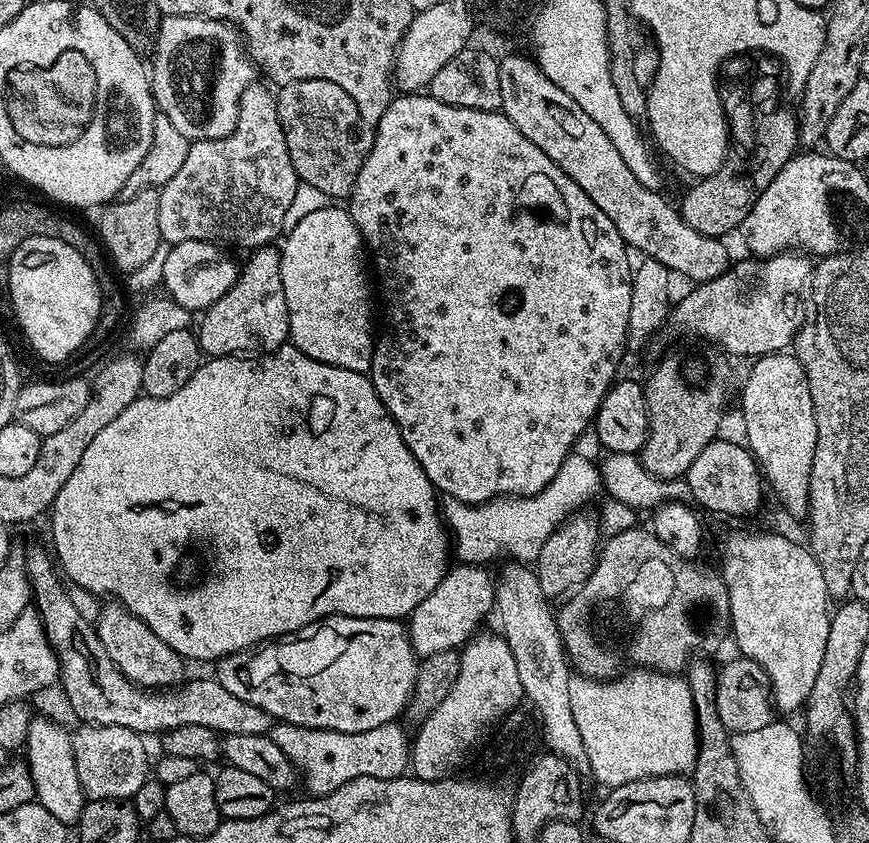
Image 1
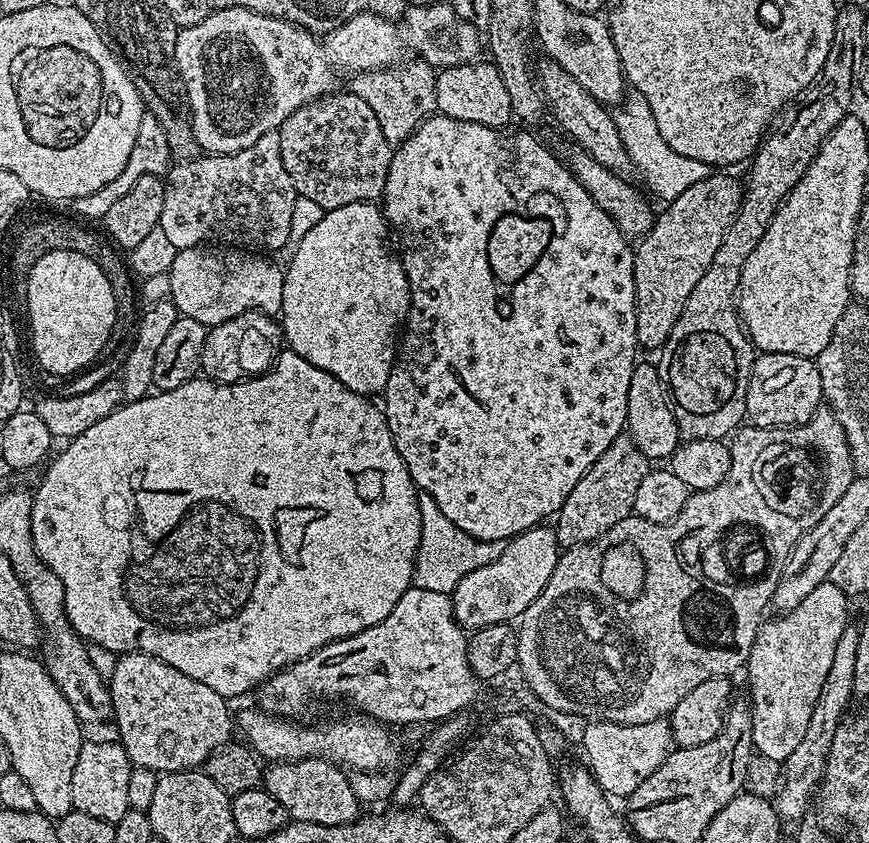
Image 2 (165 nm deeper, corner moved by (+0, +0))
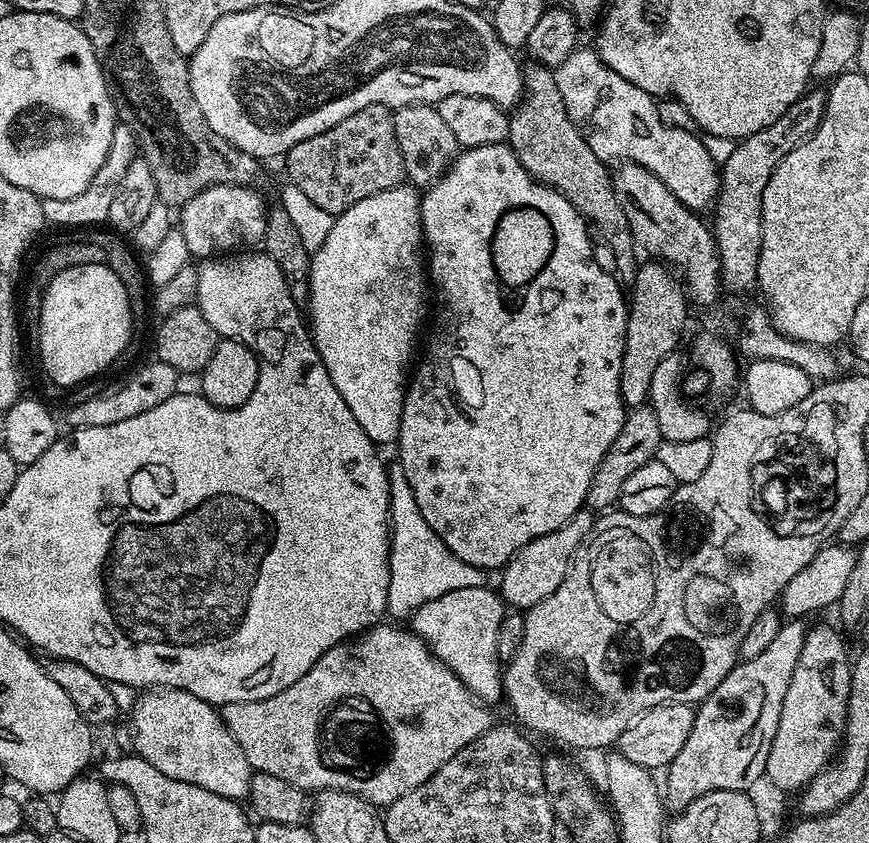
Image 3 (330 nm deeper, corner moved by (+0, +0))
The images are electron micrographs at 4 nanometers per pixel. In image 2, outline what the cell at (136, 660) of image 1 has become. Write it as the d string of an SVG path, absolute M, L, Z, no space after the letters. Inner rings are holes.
M123 653L114 666L109 688L112 691L114 725L120 731L118 743L137 768L145 768L157 774L196 770L207 762L210 754L233 739L234 712L232 716L228 709L229 701L222 694L210 690L210 686L189 678L187 674L182 674L182 670L174 670L174 666L166 666L166 662L150 654Z

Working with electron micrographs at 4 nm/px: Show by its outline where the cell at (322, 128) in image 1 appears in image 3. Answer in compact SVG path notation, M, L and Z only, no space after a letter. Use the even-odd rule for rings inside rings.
M371 104L338 122L338 126L298 142L286 154L287 179L333 217L350 210L354 202L370 198L370 194L382 194L382 190L398 186L405 174L392 114L393 109L384 104Z

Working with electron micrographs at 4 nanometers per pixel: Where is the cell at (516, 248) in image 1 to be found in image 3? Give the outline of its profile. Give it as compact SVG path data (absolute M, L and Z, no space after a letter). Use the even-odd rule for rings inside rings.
M507 143L463 149L444 173L423 189L420 221L427 252L426 272L431 287L432 284L436 287L436 317L432 320L424 357L420 365L419 360L415 365L416 373L414 368L404 393L398 463L414 490L414 502L418 502L422 518L430 522L430 530L446 542L448 549L458 554L462 562L485 570L500 570L522 546L558 530L585 507L594 470L598 470L598 462L602 462L606 450L610 450L610 442L622 430L626 405L619 390L619 374L627 338L629 301L625 290L620 289L621 281L596 261L588 237L590 228L580 211L561 192L535 180Z

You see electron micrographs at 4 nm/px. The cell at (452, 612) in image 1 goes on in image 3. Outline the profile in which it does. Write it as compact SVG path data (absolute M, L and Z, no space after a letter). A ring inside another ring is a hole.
M578 511L558 530L542 534L542 538L534 538L534 542L522 546L522 550L514 553L499 573L501 576L498 591L505 605L512 610L527 610L542 602L542 598L550 598L550 594L554 594L554 590L562 586L568 567L572 565L572 555L592 531L593 523L591 511Z

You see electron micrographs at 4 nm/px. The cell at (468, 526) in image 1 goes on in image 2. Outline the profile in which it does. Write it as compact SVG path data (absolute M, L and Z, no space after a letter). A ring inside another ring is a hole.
M417 491L418 514L422 514L422 538L418 542L416 551L416 565L412 571L413 585L422 590L438 590L451 594L456 588L456 583L470 570L478 570L482 566L490 566L498 554L502 554L506 544L502 540L479 540L466 530L458 530L442 510L438 510L438 502L429 492Z

